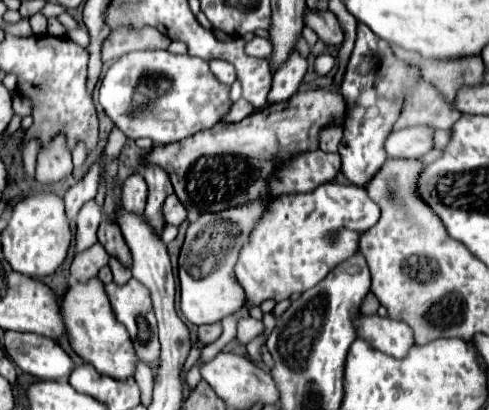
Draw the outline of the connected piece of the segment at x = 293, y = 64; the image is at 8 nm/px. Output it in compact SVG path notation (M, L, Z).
M293 51L293 57L289 57L289 61L273 75L267 103L273 105L291 99L297 93L305 73L307 73L307 61L297 51Z

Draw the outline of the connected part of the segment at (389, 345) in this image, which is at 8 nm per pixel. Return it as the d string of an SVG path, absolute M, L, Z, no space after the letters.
M363 317L357 321L361 329L357 329L359 337L367 339L377 351L391 355L395 359L403 359L409 355L409 349L415 345L413 331L403 321L391 321L387 317Z

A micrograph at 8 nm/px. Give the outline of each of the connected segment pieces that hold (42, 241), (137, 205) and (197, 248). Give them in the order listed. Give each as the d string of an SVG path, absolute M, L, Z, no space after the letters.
M37 193L19 201L13 209L13 215L7 227L1 233L3 255L9 265L27 277L45 277L55 273L63 263L71 243L71 227L65 217L63 199L55 193Z
M133 173L131 177L125 179L123 183L123 203L127 205L125 209L143 213L145 203L147 203L147 183L141 173Z
M265 201L257 205L245 205L245 209L231 209L229 213L201 215L195 223L189 225L185 243L179 255L179 283L181 283L181 313L193 325L217 323L227 315L233 315L243 307L245 293L237 283L233 265L237 263L237 253L257 221L257 213L265 209Z

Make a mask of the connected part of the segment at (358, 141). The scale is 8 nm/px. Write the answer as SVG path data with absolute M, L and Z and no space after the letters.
M357 25L357 39L355 39L355 49L349 57L347 71L341 83L341 93L353 101L353 117L349 117L349 129L343 129L343 139L341 139L341 175L357 185L365 187L377 171L383 167L387 161L387 153L383 149L385 139L389 137L403 105L403 97L407 93L409 83L417 77L419 69L403 63L393 57L389 43L377 37L367 25Z

